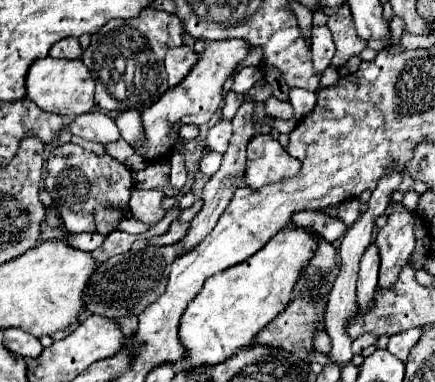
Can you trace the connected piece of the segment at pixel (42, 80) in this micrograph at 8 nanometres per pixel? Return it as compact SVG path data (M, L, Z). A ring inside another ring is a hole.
M39 58L33 62L27 74L27 98L31 98L41 110L63 116L79 116L91 112L95 108L93 102L95 84L87 66L77 60L55 60L55 58Z

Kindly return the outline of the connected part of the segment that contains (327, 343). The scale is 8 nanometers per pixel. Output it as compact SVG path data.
M319 330L319 332L315 334L315 348L317 348L319 352L323 352L323 354L327 354L327 352L331 350L331 338L327 336L325 330Z

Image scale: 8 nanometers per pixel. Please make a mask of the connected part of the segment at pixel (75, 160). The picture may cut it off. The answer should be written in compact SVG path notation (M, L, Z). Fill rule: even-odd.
M69 142L57 146L47 160L45 188L51 192L53 206L57 206L57 212L63 218L63 226L69 232L93 232L95 230L93 212L95 206L99 204L109 202L119 206L121 210L129 210L129 194L131 194L129 186L133 186L129 168L111 158L109 154L97 156Z

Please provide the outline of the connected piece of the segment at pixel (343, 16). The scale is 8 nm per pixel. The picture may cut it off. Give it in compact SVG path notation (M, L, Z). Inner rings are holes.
M343 4L337 14L329 16L327 28L333 34L333 42L335 42L335 48L337 48L333 62L331 62L335 68L341 68L349 58L359 56L361 50L367 46L367 42L359 40L359 36L355 32L355 24L353 24L353 18L349 14L347 4Z

